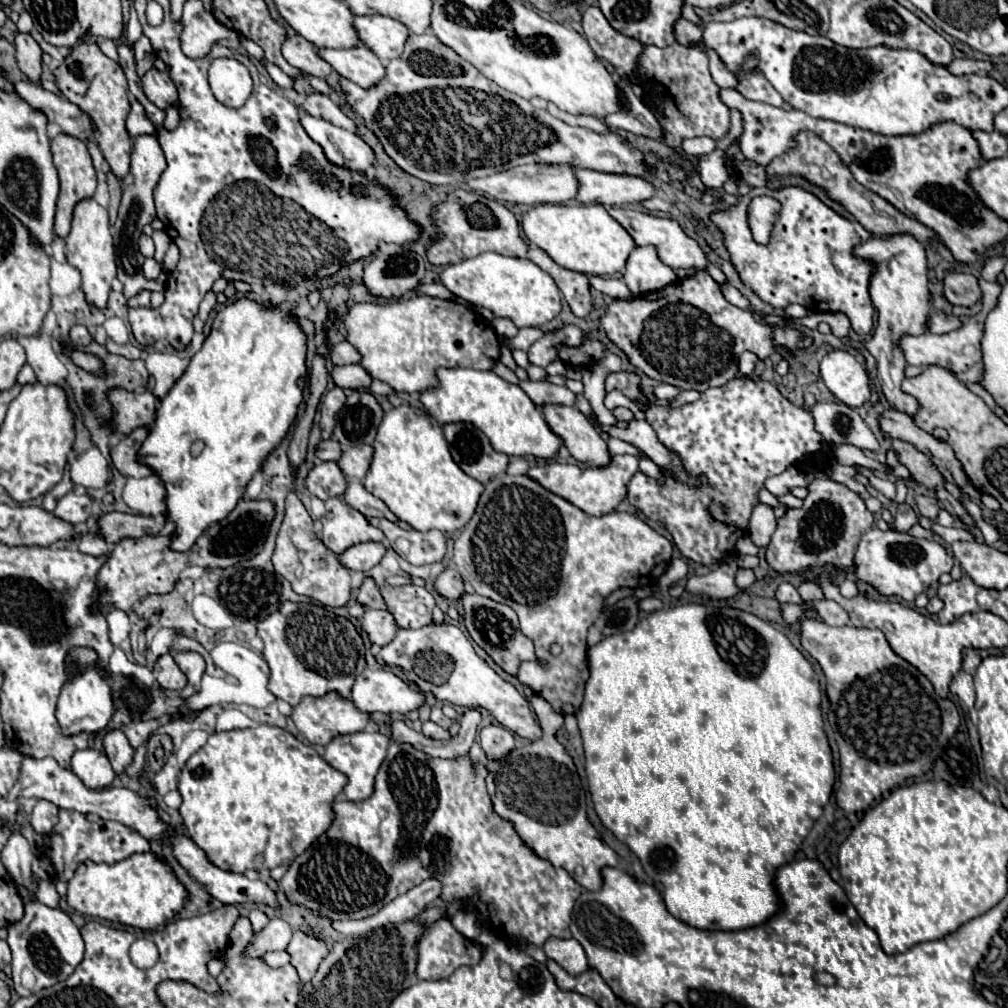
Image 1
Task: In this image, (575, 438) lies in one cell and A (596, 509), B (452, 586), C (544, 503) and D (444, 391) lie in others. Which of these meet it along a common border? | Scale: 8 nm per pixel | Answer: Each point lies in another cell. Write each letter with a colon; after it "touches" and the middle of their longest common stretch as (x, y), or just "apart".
A: touches (596, 465)
B: apart
C: apart
D: touches (550, 426)

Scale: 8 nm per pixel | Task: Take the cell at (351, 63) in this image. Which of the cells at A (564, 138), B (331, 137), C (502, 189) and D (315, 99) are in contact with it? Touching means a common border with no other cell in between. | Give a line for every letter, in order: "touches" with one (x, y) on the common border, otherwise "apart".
A: touches (363, 87)
B: apart
C: apart
D: apart

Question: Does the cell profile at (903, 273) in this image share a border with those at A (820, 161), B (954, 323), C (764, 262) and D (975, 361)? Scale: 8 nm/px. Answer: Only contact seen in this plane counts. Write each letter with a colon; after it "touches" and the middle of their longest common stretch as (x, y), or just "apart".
A: touches (903, 233)
B: touches (928, 319)
C: touches (872, 272)
D: touches (901, 347)

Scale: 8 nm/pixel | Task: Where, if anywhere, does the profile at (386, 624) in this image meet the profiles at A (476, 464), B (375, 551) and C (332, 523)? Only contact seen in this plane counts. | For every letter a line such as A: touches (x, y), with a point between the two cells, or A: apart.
A: apart
B: apart
C: apart

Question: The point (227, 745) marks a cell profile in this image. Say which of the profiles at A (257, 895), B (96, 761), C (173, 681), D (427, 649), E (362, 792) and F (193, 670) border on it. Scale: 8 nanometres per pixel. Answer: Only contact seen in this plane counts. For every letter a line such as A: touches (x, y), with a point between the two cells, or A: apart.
A: touches (211, 859)
B: apart
C: apart
D: apart
E: touches (338, 771)
F: apart

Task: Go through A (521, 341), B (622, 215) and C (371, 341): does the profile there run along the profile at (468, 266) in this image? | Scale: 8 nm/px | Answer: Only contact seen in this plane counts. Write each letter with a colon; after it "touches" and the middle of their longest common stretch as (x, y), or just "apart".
A: touches (530, 326)
B: apart
C: touches (465, 302)

